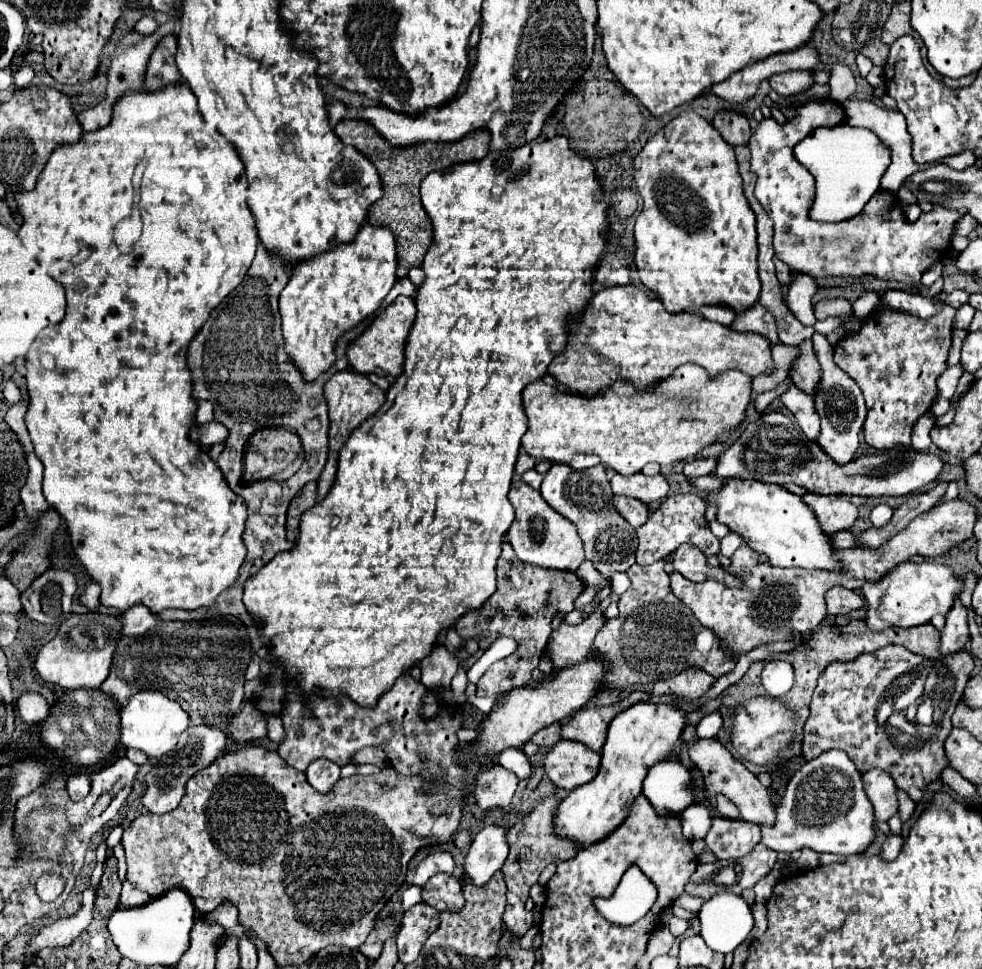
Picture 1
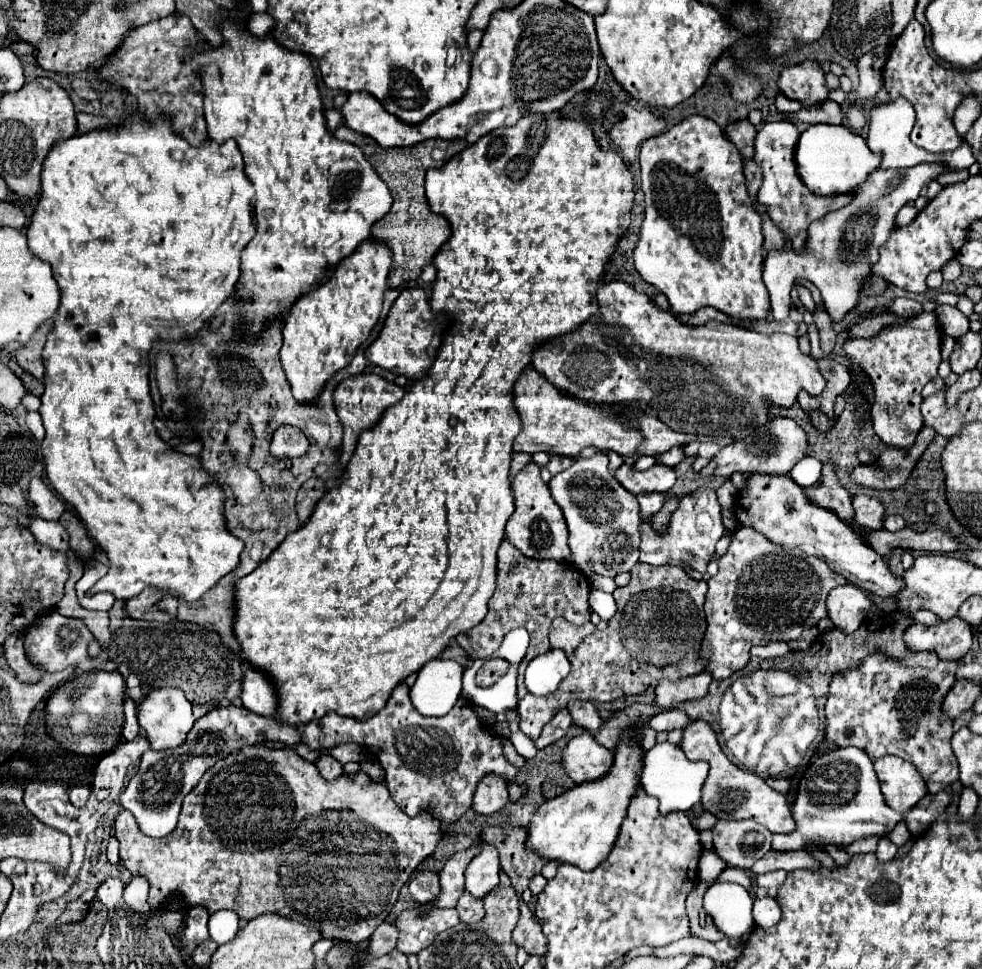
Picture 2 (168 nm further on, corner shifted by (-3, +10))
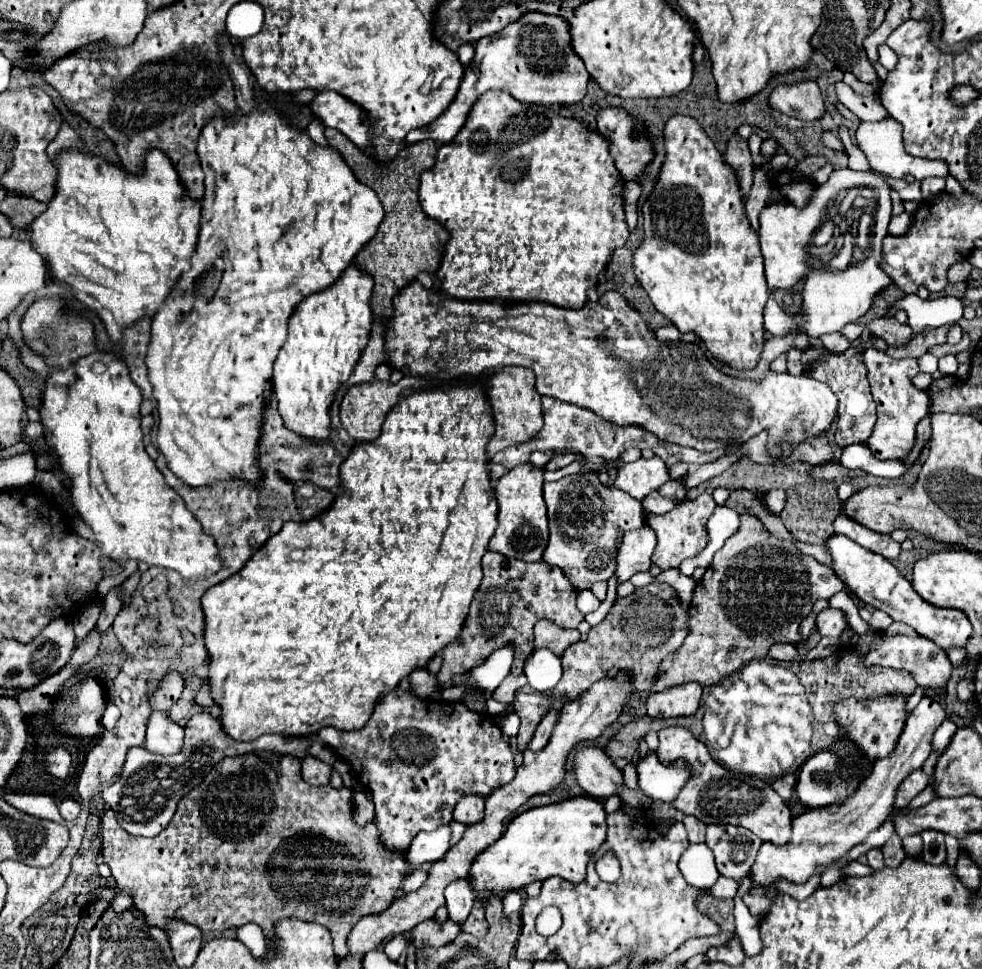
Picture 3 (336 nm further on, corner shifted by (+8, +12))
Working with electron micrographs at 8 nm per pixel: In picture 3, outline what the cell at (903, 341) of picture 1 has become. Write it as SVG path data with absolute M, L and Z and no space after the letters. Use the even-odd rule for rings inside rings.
M875 347L865 349L863 363L871 385L871 395L877 405L877 423L867 441L877 459L905 459L915 443L915 425L927 415L927 393L913 385L913 377L919 373L919 361L915 357L893 359L885 351Z

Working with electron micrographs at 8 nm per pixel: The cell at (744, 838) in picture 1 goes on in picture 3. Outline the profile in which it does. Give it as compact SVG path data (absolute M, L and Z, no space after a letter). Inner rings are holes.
M707 825L705 843L715 855L719 873L739 881L749 873L763 841L749 829L739 829L737 825Z

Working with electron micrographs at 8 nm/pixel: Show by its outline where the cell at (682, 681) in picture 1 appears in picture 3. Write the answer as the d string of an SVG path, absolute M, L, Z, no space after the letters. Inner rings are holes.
M691 681L687 685L675 685L671 689L651 693L647 697L647 715L651 717L677 717L677 715L693 715L699 709L701 701L701 685Z

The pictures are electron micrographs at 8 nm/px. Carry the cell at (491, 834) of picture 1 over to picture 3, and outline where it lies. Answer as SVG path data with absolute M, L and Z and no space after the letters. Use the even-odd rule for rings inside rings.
M463 877L447 885L445 899L447 899L445 907L449 911L449 919L453 919L455 923L467 919L475 905L475 893L471 893L471 877Z

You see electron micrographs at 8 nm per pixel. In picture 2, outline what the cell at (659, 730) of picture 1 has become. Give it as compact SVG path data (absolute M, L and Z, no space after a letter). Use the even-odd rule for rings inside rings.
M622 739L622 747L618 747L618 751L614 751L614 767L610 769L610 773L606 777L602 777L594 783L576 785L574 789L570 789L554 799L548 799L538 807L538 811L532 815L532 819L528 823L526 849L530 849L532 853L536 853L538 857L542 857L546 861L558 861L562 865L568 863L582 871L594 871L598 867L598 863L602 863L606 859L606 855L612 851L612 847L618 839L620 825L626 817L626 807L638 789L640 771L642 771L640 739L634 739L634 743L626 743L626 739Z

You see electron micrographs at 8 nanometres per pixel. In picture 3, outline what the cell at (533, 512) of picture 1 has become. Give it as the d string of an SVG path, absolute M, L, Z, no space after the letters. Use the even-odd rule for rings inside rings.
M531 463L513 467L495 483L495 495L499 501L499 527L489 541L491 551L499 551L505 557L521 561L541 561L549 537L547 509L541 489L543 489L543 471L533 467Z

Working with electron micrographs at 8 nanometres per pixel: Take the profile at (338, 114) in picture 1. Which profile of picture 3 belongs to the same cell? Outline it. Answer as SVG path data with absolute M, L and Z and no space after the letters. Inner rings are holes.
M313 119L309 125L307 125L307 135L317 143L317 145L327 145L327 139L325 139L325 135L323 135L323 123L319 121L319 119Z

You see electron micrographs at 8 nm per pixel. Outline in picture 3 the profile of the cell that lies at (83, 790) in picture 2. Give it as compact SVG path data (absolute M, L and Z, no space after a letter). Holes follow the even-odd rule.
M65 799L63 803L61 803L61 815L63 815L63 819L67 819L67 821L71 821L71 819L75 819L77 815L79 815L79 803L75 801L75 799Z

